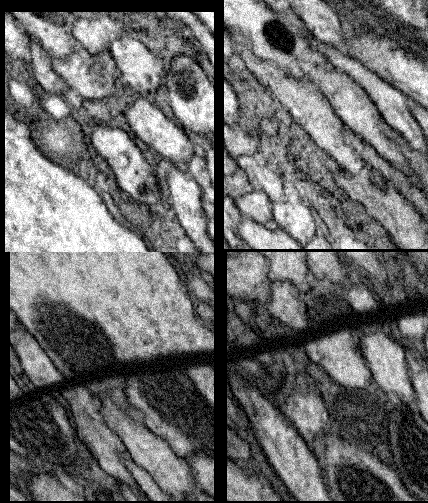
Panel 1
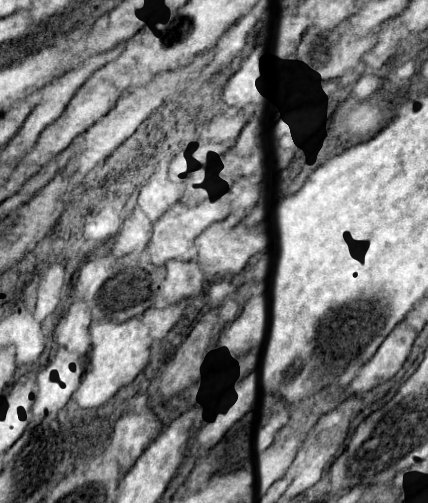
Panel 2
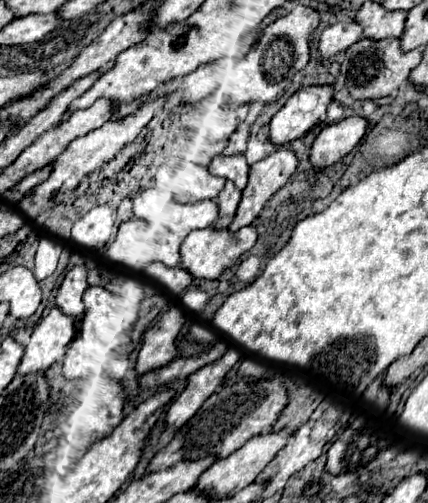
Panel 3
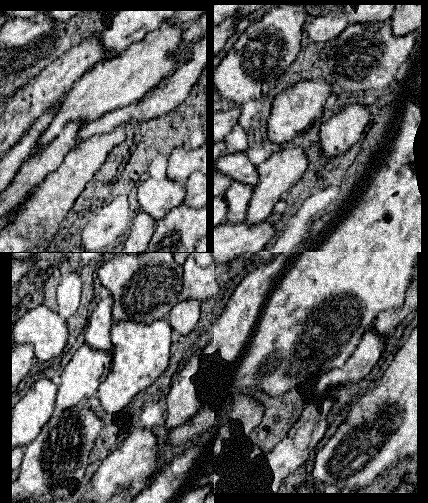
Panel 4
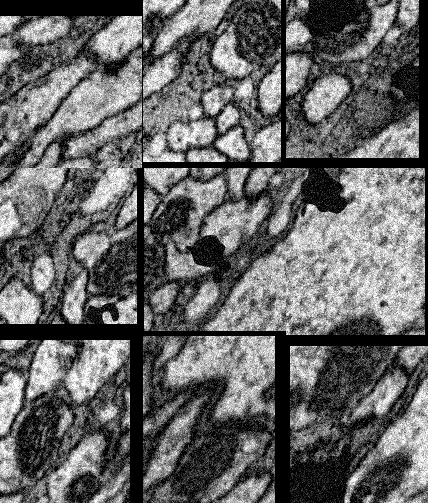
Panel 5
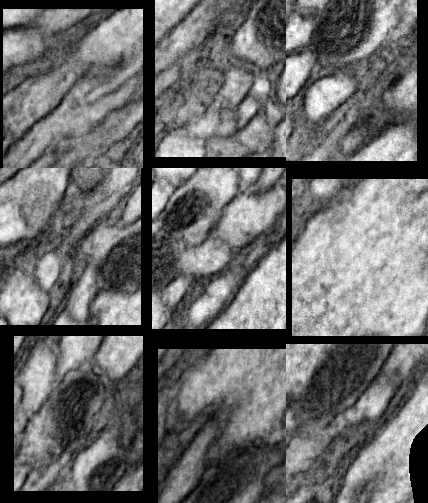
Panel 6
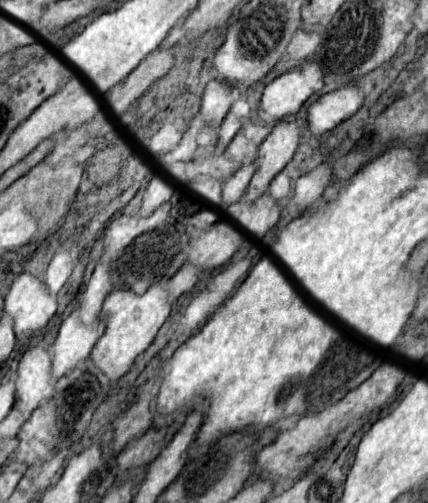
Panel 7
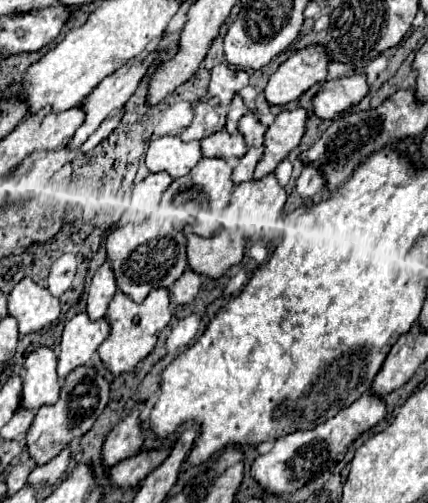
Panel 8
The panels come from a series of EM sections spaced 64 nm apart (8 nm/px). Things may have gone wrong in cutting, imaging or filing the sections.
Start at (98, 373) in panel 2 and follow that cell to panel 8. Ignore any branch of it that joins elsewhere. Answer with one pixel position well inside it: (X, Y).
(135, 328)

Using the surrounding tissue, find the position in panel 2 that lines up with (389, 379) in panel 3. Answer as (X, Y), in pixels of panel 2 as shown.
(402, 334)

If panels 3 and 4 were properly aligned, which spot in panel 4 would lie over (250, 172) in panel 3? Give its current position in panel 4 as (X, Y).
(251, 175)

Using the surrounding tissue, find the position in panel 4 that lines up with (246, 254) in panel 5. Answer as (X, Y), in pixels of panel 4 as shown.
(249, 257)

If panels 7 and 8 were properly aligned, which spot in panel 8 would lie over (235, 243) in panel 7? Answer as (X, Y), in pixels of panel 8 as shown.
(230, 258)

